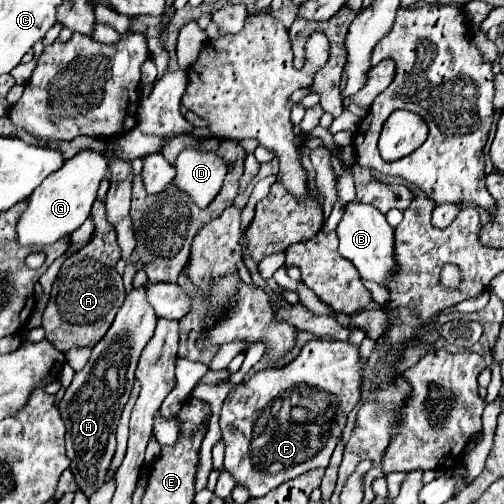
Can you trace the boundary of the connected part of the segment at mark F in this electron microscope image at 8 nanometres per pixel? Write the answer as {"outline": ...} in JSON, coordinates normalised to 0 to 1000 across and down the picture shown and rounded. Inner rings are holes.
{"outline":[[[613,675],[589,710],[558,730],[522,730],[502,742],[490,762],[478,758],[462,770],[438,810],[438,861],[446,869],[446,933],[462,940],[470,960],[494,968],[502,988],[526,984],[534,972],[550,968],[565,952],[597,944],[625,929],[649,929],[653,909],[665,885],[677,873],[688,821],[716,798],[716,766],[720,766],[720,738],[728,718],[716,718],[712,687],[696,683],[692,675]],[[546,798],[558,802],[550,817],[558,833],[546,833]]]}

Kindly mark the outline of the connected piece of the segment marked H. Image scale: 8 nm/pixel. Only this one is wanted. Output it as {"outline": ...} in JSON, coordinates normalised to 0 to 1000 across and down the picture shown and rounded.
{"outline":[[[268,571],[248,591],[240,615],[228,627],[228,639],[212,663],[188,683],[173,726],[149,738],[145,758],[129,774],[129,786],[117,798],[121,829],[133,845],[129,881],[133,905],[141,913],[141,937],[149,944],[153,968],[177,988],[208,956],[208,940],[220,925],[228,901],[228,853],[240,829],[244,806],[256,794],[256,778],[268,754],[272,714],[280,694],[300,675],[308,659],[312,627],[296,599],[288,595],[288,575]]]}

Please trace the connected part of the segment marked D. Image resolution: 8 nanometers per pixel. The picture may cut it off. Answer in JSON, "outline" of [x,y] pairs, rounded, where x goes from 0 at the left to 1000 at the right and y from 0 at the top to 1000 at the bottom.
{"outline":[[[371,294],[351,310],[347,337],[351,369],[371,381],[395,413],[411,413],[442,365],[450,325],[423,302]]]}

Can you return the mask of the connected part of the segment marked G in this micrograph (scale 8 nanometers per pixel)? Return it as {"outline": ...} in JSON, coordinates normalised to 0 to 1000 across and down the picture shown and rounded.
{"outline":[[[173,294],[149,306],[145,313],[129,317],[129,325],[113,341],[105,341],[105,349],[93,349],[73,369],[73,381],[65,381],[65,389],[58,393],[58,409],[50,413],[34,444],[38,484],[42,488],[58,488],[58,484],[93,488],[141,464],[145,456],[153,456],[177,433],[181,409],[192,393],[196,365],[208,349],[212,349],[212,317],[192,298]]]}

